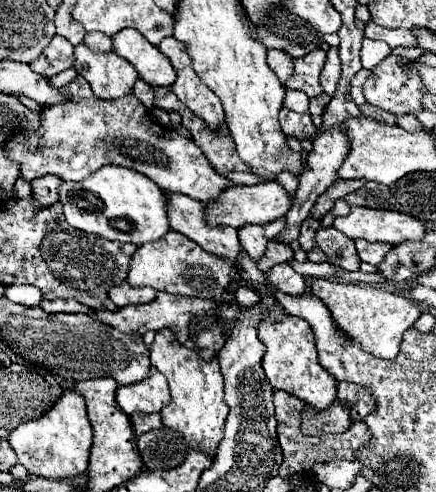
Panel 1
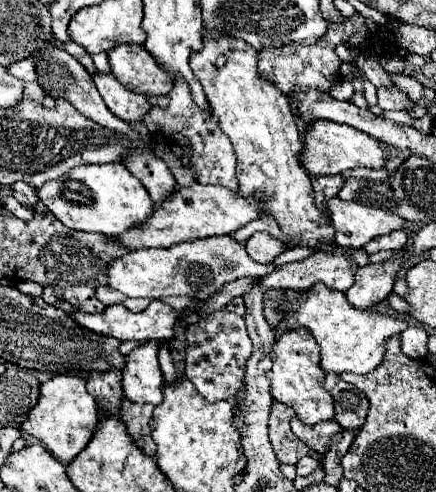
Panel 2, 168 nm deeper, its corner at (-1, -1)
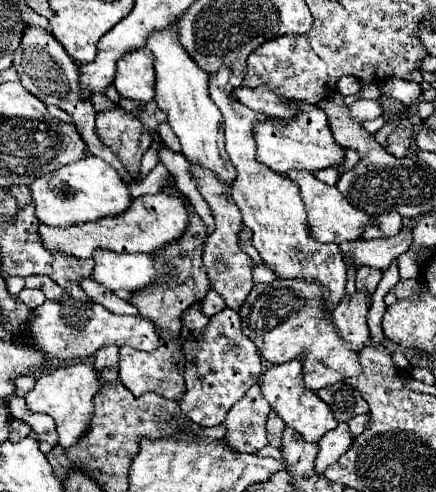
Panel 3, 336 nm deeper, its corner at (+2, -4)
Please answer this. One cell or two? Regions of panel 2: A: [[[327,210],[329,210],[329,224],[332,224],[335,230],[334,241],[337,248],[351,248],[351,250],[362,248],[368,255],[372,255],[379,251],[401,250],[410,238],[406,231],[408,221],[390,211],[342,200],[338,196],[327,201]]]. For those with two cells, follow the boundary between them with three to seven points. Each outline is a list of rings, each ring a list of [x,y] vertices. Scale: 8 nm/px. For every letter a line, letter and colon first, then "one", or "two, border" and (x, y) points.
A: two, border (405, 230), (398, 229), (387, 234), (381, 234), (376, 238), (372, 238), (361, 247)

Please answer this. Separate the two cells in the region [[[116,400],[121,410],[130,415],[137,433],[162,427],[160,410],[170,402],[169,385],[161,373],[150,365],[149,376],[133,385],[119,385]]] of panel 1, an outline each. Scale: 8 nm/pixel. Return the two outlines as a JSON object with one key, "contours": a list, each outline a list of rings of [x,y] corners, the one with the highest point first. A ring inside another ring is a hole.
{"contours":[[[[150,365],[149,376],[133,385],[119,385],[116,400],[125,414],[160,413],[170,402],[169,385],[161,373]]],[[[136,413],[130,415],[130,420],[133,430],[137,433],[147,433],[162,427],[160,413]]]]}

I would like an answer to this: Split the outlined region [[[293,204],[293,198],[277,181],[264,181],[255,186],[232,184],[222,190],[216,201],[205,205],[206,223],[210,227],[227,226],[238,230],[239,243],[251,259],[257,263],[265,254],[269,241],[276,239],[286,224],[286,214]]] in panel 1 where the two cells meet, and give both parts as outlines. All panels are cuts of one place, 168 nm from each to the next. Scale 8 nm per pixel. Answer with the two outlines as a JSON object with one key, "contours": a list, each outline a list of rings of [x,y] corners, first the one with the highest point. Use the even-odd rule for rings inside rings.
{"contours":[[[[264,181],[255,186],[232,184],[226,190],[222,190],[216,201],[205,205],[206,223],[210,227],[227,226],[234,230],[249,224],[267,224],[278,218],[286,217],[289,207],[293,204],[293,198],[286,189],[277,181]]],[[[286,217],[267,222],[267,224],[249,224],[240,227],[238,237],[242,250],[245,250],[246,254],[257,263],[258,258],[265,254],[268,242],[279,236],[285,224]]]]}

